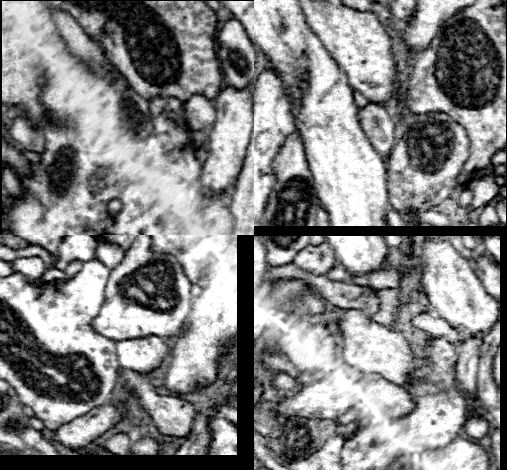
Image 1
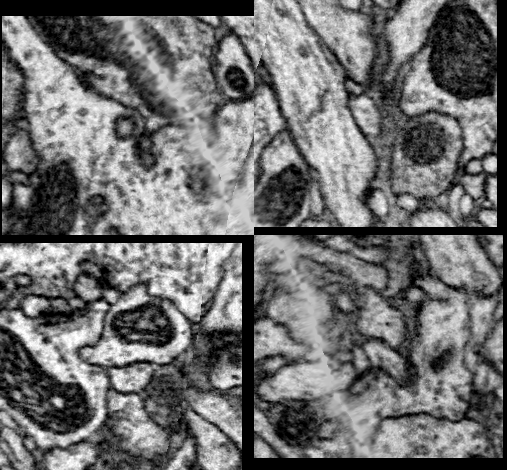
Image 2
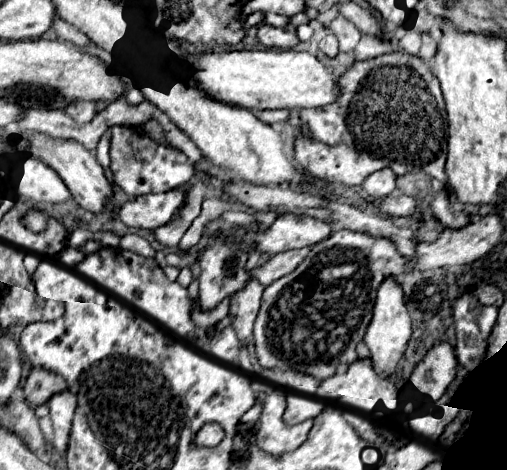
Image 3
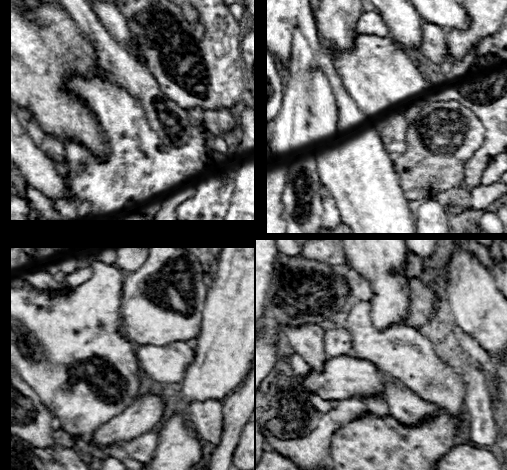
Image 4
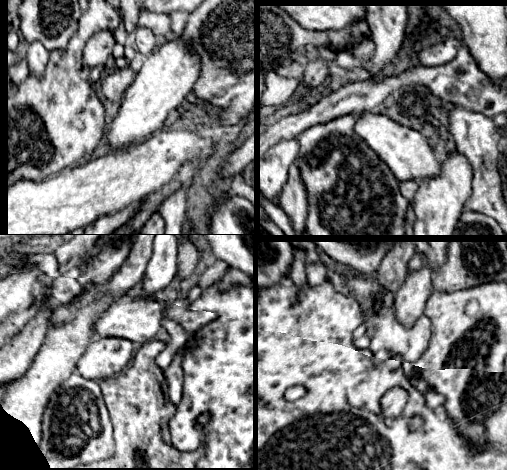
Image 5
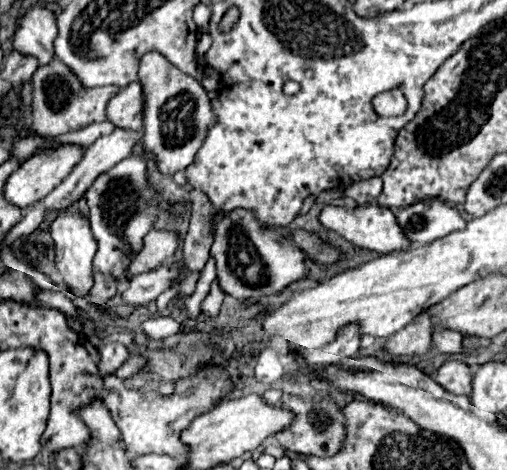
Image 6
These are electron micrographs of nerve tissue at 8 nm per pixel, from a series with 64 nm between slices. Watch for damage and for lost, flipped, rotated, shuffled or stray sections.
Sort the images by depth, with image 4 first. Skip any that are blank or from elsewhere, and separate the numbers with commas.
4, 1, 2, 6, 5, 3

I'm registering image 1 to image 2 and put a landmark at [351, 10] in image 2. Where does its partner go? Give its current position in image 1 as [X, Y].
[353, 14]

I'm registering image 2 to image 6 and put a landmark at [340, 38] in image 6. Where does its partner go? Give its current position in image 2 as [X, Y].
[59, 179]

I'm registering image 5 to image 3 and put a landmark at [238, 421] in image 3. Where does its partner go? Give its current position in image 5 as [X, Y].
[406, 372]

